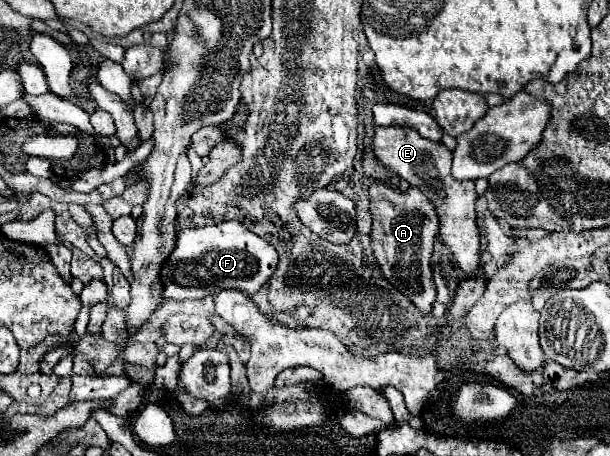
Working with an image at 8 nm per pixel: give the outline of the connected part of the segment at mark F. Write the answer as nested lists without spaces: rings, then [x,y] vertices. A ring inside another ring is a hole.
[[[223,221],[199,229],[187,227],[177,233],[173,255],[169,255],[165,267],[161,267],[163,297],[175,301],[205,299],[223,289],[239,289],[251,297],[273,275],[277,261],[273,245],[245,229],[239,221]]]

